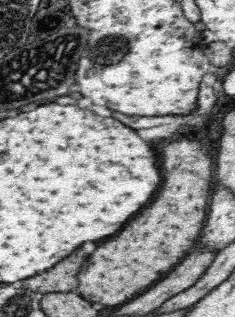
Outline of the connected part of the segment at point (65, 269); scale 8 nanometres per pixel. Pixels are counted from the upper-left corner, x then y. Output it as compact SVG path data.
M75 252L69 258L55 264L51 270L41 272L31 278L25 278L23 282L19 282L19 286L25 286L27 290L41 292L41 294L67 292L77 286L77 272L81 266L83 266L83 256L79 256Z

